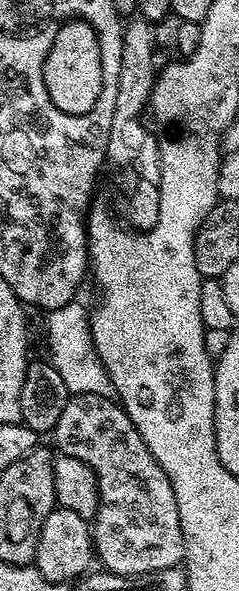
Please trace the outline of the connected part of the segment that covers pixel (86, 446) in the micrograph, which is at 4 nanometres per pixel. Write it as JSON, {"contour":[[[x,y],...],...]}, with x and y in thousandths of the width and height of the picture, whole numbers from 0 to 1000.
{"contour":[[[402,665],[297,668],[285,685],[268,685],[268,699],[251,699],[251,712],[234,712],[218,741],[255,768],[364,783],[410,810],[410,865],[385,880],[385,904],[406,951],[427,951],[439,964],[477,973],[598,973],[766,951],[778,931],[720,821],[506,682]]]}

